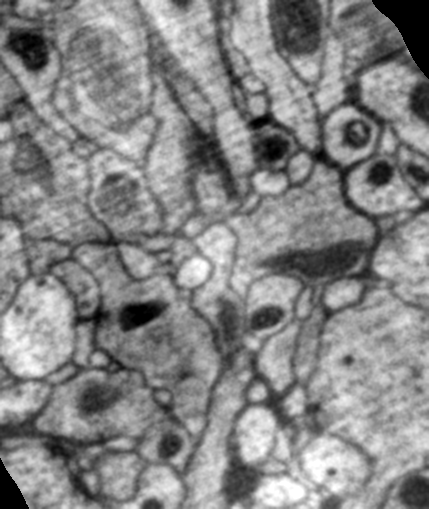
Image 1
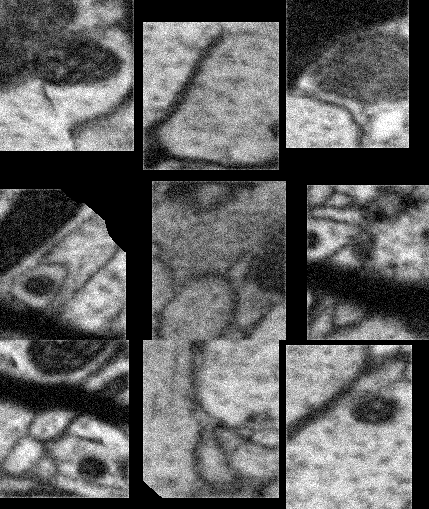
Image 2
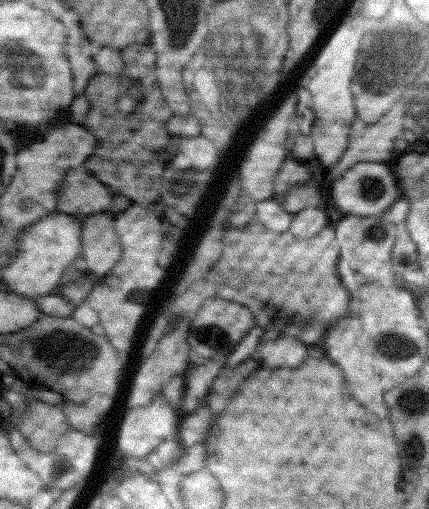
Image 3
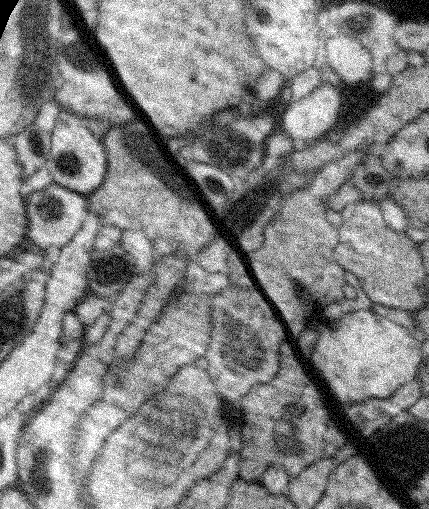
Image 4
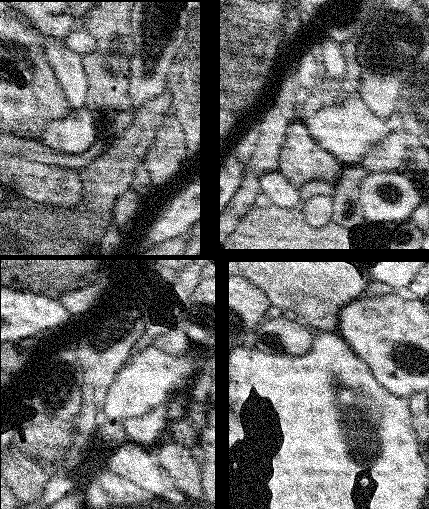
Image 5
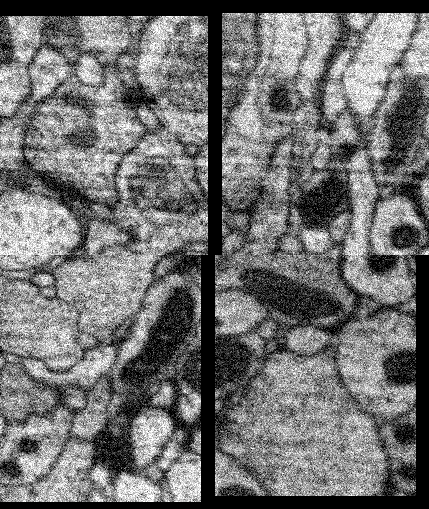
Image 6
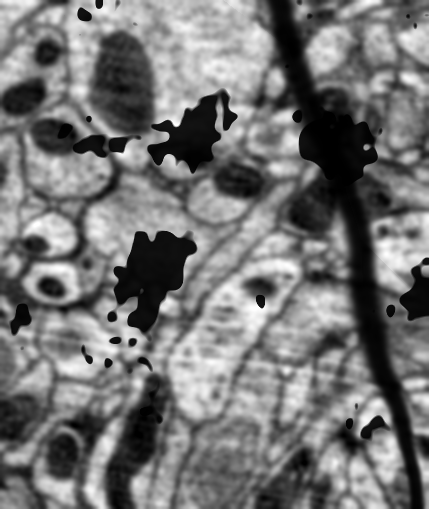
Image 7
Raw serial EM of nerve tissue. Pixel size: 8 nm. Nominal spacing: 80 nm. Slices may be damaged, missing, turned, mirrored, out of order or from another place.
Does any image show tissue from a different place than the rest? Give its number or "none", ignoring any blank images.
2

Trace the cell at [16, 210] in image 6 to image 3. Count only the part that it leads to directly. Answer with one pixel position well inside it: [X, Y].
[53, 242]

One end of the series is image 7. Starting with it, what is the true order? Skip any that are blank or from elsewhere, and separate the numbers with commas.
7, 5, 3, 1, 4, 6

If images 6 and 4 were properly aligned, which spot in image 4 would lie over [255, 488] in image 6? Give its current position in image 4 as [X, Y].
[240, 12]

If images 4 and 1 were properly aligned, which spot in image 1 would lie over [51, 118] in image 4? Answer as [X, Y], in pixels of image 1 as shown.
[426, 195]

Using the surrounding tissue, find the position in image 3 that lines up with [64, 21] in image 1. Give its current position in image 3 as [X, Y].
[221, 3]

